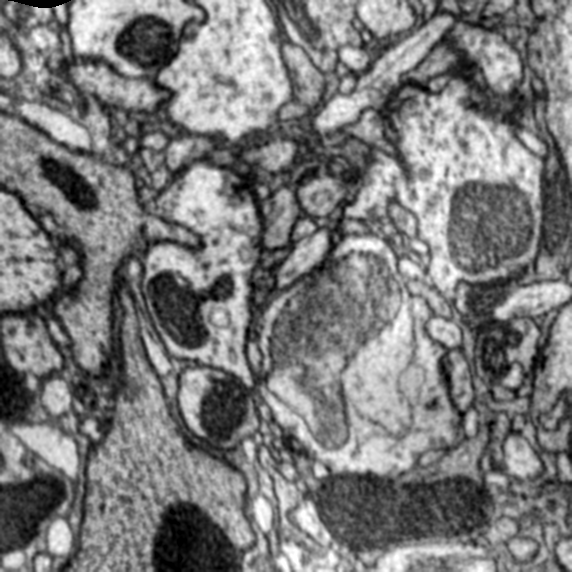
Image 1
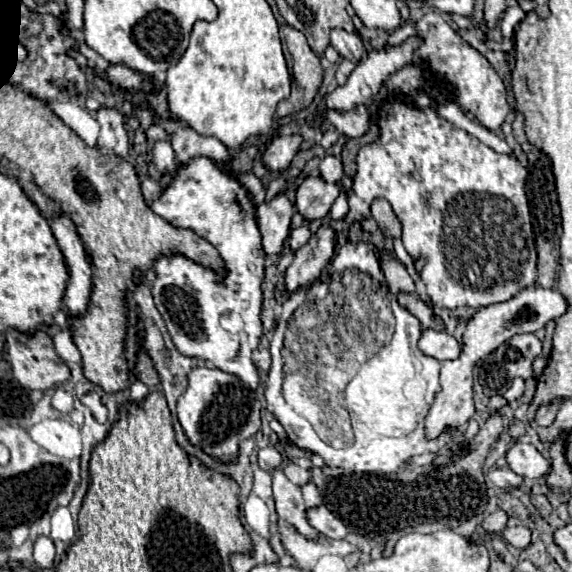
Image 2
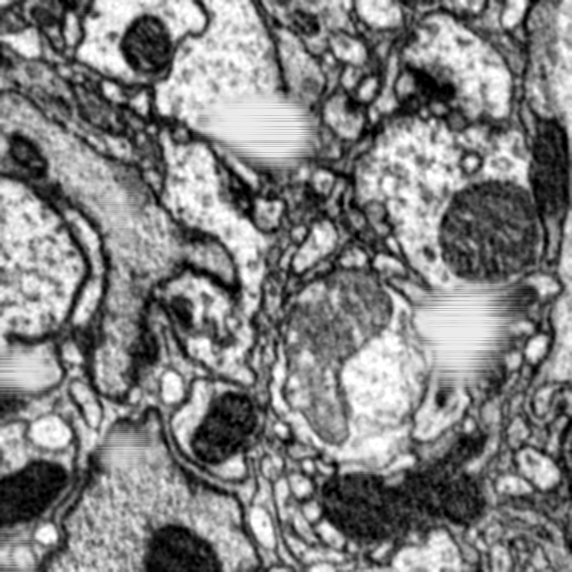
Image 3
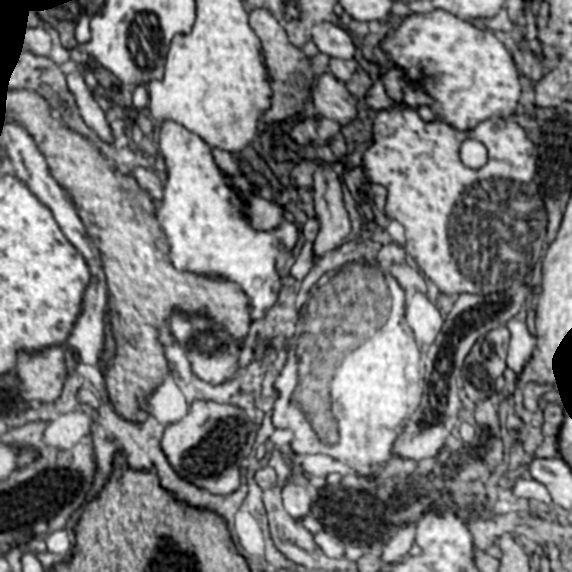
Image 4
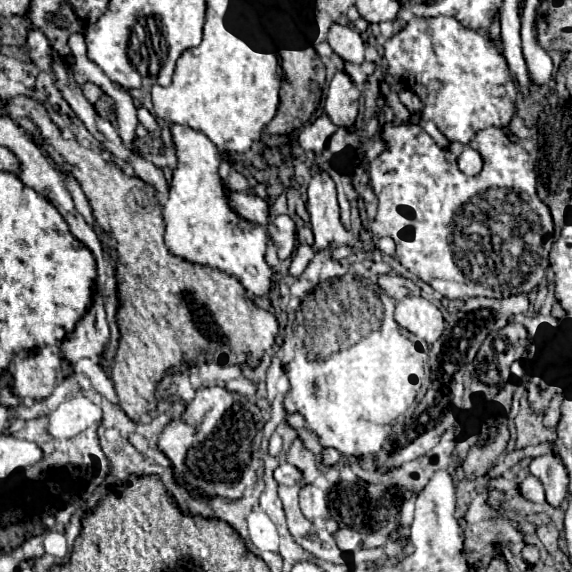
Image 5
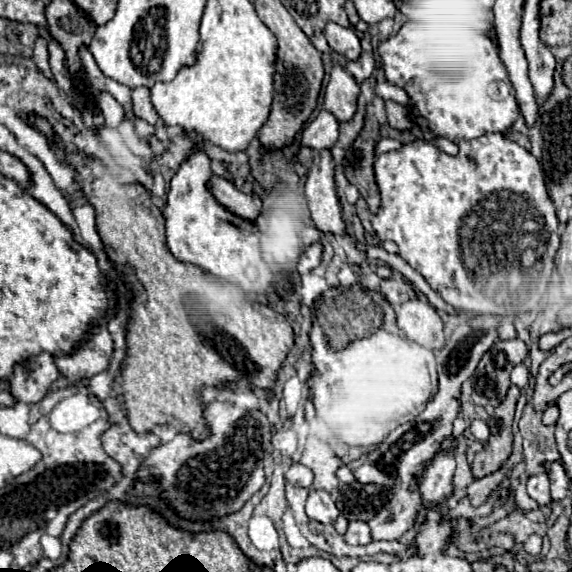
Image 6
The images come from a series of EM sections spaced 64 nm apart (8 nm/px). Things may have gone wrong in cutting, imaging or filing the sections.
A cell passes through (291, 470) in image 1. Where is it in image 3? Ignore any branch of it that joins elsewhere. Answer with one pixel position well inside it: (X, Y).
(303, 486)

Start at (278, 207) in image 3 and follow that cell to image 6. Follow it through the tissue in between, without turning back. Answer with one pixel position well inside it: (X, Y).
(248, 206)

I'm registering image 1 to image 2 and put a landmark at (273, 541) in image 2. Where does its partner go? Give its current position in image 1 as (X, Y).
(280, 546)

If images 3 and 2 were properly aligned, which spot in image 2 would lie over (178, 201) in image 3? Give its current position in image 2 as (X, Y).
(169, 210)

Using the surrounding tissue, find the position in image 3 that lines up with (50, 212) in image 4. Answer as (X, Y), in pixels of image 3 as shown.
(57, 212)

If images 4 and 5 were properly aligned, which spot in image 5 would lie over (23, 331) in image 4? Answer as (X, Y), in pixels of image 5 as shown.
(20, 327)

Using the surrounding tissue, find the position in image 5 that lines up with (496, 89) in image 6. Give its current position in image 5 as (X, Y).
(497, 91)

